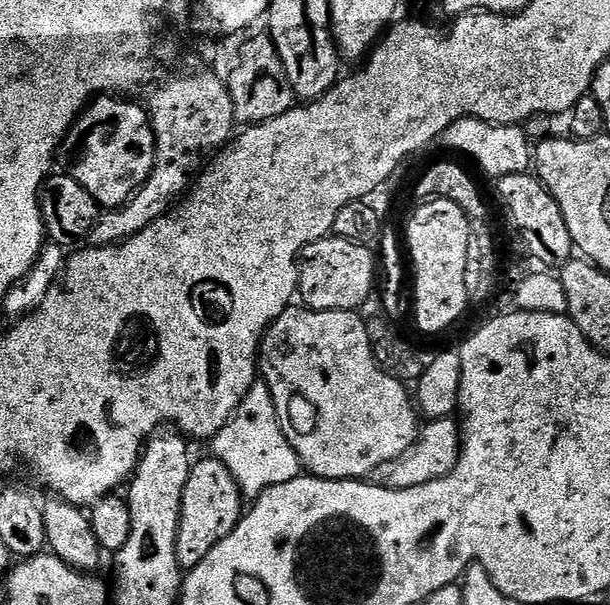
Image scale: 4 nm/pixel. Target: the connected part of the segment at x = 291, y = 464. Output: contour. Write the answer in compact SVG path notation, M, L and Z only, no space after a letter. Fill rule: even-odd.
M262 384L252 385L247 391L234 414L215 435L213 445L214 457L227 466L227 470L235 478L236 485L244 495L258 496L269 486L285 484L300 477L300 460L288 445L283 433L279 431L267 388Z

